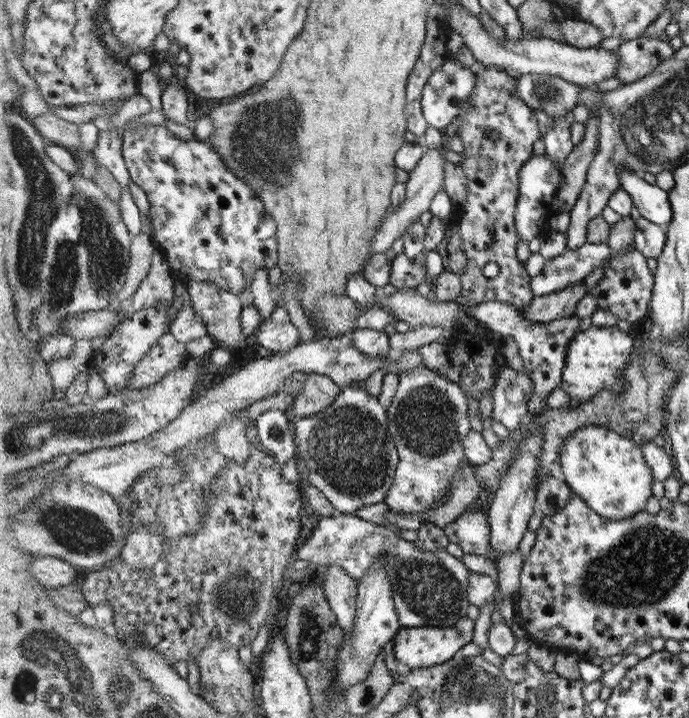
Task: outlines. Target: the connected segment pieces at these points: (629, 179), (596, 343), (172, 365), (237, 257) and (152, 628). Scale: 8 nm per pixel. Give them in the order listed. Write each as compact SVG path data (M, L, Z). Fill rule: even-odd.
M622 169L621 188L631 198L635 215L642 216L650 222L668 226L673 220L672 203L669 202L669 193L660 189L656 184L646 182L642 174L630 169Z
M587 324L582 332L574 333L569 342L560 389L578 402L590 401L603 391L622 394L626 390L624 370L628 368L634 350L634 340L615 326L598 327Z
M169 332L137 366L130 381L130 388L146 389L155 386L179 368L186 366L189 359L188 344Z
M148 125L125 130L124 156L133 182L142 188L151 203L154 243L166 252L174 277L184 286L192 281L217 282L224 290L240 295L252 283L258 269L277 266L277 222L266 210L257 191L234 172L212 144L180 140L165 126Z
M249 440L251 446L249 459L244 464L240 464L236 460L231 459L229 466L225 468L225 472L219 474L217 482L211 484L211 489L215 496L209 500L209 506L205 510L205 522L200 526L198 533L191 534L181 538L181 541L177 546L173 546L171 552L164 555L161 561L152 568L152 572L148 572L145 577L141 577L139 580L130 580L130 572L132 568L126 562L112 561L107 564L102 570L92 571L81 581L82 590L87 600L92 604L104 602L108 600L113 610L114 623L118 630L118 635L121 638L125 636L133 636L135 629L141 634L141 638L145 638L145 642L149 642L149 646L153 646L154 650L157 650L160 654L165 654L165 657L169 659L169 663L178 668L178 662L188 662L191 658L198 661L202 651L214 638L225 638L232 646L240 647L243 642L253 642L256 638L256 634L262 624L265 624L267 628L278 628L278 614L282 603L280 602L280 592L282 592L282 574L286 572L286 566L294 560L294 554L296 552L296 538L300 534L300 508L302 508L302 494L300 494L300 488L298 484L284 482L280 470L282 468L276 468L276 462L274 457L270 454L266 454L257 449L257 444Z

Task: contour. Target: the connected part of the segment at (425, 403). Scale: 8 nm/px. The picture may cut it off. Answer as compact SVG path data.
M419 364L399 375L398 390L391 398L391 403L385 405L390 426L389 432L396 439L400 462L392 488L384 501L392 512L422 514L430 510L448 492L450 480L464 458L463 440L471 431L467 416L467 398L457 383L450 382L448 378L442 378L438 372Z

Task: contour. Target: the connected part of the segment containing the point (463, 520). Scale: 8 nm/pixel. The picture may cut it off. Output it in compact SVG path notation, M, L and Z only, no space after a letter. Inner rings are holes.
M483 508L467 509L446 527L450 543L457 544L464 554L486 554L491 546L492 528L488 521L488 510Z

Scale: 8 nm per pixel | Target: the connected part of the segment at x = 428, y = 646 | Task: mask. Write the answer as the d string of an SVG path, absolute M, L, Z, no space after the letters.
M463 616L454 626L446 627L401 627L393 637L393 653L396 662L406 664L409 670L441 665L452 657L459 655L464 644L472 642L475 621Z

